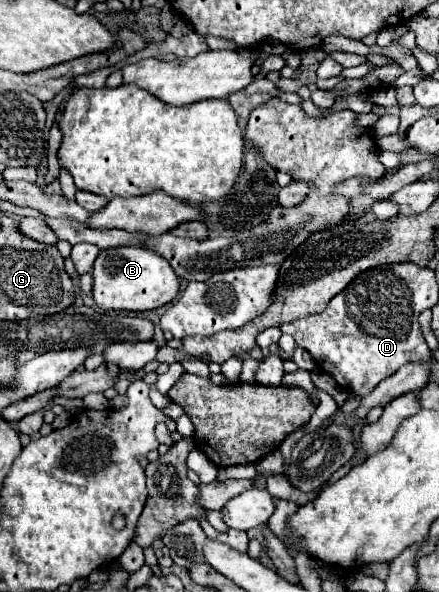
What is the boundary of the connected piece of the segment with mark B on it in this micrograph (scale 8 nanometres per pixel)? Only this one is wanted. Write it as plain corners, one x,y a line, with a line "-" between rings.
113,247
99,253
93,265
93,299
105,311
149,311
175,299
179,277
171,265
145,247

